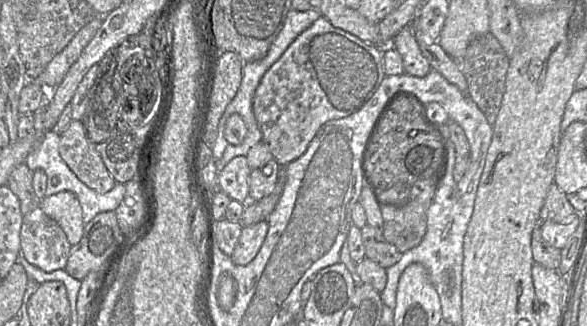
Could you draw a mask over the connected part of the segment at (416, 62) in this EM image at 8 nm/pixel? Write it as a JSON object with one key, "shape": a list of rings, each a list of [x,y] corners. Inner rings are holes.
{"shape":[[[410,25],[402,28],[390,41],[401,55],[406,74],[424,77],[431,71],[428,60],[423,56]]]}

